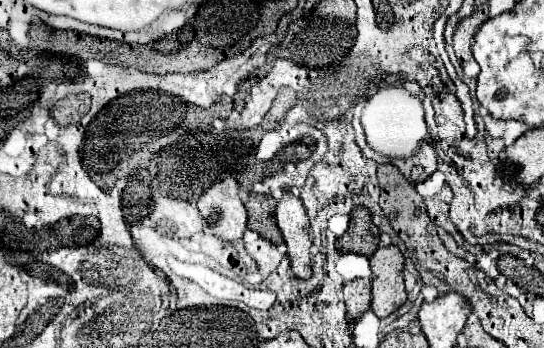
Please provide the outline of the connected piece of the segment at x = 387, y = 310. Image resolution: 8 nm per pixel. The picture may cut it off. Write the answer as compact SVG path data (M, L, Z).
M396 246L378 248L370 256L370 268L372 268L372 306L370 308L378 318L390 316L406 302L402 266L404 266L404 256Z

